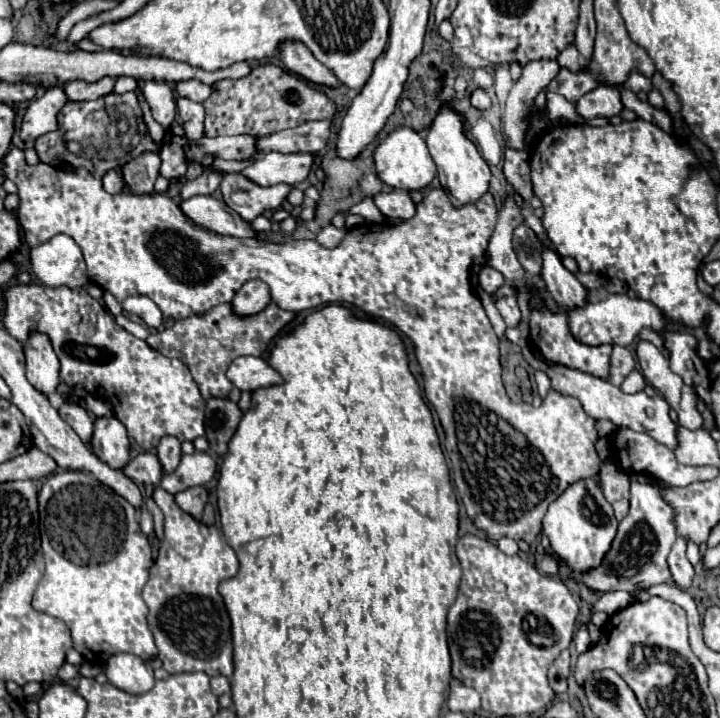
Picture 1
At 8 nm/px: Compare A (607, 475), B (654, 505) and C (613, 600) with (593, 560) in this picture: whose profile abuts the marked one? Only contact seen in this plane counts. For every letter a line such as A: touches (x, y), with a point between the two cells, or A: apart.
A: touches (607, 500)
B: touches (604, 555)
C: apart

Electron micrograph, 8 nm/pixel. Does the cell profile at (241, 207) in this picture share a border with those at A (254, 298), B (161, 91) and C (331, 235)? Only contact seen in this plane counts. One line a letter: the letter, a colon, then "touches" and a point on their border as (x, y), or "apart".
A: apart
B: apart
C: apart

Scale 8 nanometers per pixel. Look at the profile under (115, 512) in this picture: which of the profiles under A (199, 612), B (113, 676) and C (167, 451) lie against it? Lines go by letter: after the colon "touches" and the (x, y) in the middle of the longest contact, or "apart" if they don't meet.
A: touches (148, 610)
B: touches (127, 653)
C: apart

